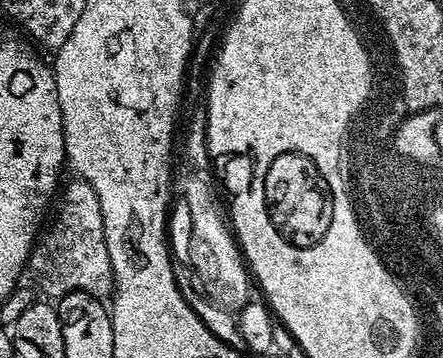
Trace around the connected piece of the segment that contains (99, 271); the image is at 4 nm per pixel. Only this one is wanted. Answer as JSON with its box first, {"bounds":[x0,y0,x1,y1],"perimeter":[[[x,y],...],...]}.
{"bounds":[28,180,114,299],"perimeter":[[[81,180],[73,181],[61,187],[56,209],[53,211],[54,219],[52,214],[48,225],[35,241],[34,249],[30,252],[28,270],[29,273],[34,273],[39,288],[44,293],[51,294],[46,295],[51,299],[63,298],[77,290],[88,292],[95,298],[105,299],[113,291],[114,273],[112,260],[108,256],[108,244],[104,240],[100,200],[96,200],[92,184]]]}

